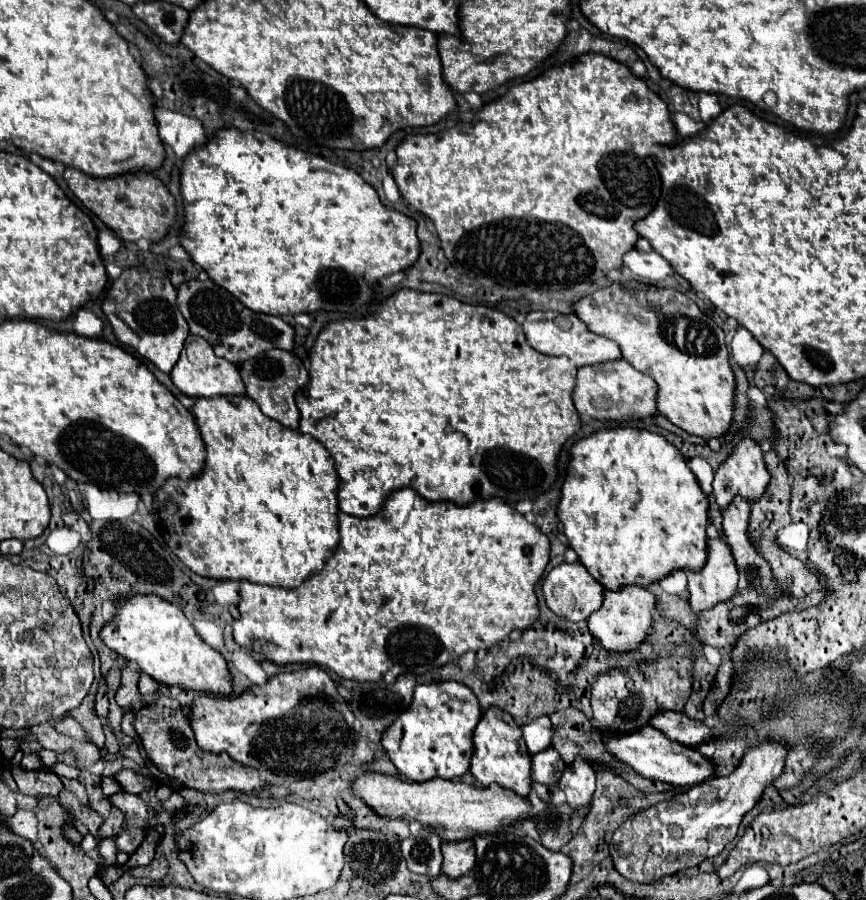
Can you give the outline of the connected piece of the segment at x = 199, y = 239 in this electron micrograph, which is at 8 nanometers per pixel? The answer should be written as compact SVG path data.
M220 128L212 138L206 140L200 148L194 148L190 154L184 156L182 168L180 168L180 194L184 202L184 240L180 240L182 248L190 254L192 262L196 262L212 282L216 282L220 288L228 290L232 296L236 296L244 306L248 306L254 312L264 312L264 314L312 314L318 310L326 312L338 312L340 316L350 316L350 314L360 314L360 310L370 304L372 296L372 284L392 272L406 270L412 266L418 256L420 256L420 242L416 238L416 222L406 218L404 214L396 210L388 210L376 190L362 180L354 170L348 170L341 164L328 162L322 156L298 150L294 146L282 144L274 140L268 134L262 132L246 132L238 128Z

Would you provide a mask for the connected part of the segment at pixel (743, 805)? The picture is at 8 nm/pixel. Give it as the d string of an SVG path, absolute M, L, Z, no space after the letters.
M762 742L744 754L740 766L730 776L708 778L708 782L700 782L700 786L692 786L672 800L626 818L610 840L614 868L624 878L646 884L720 854L736 836L742 816L754 808L764 788L782 774L786 750L784 742Z

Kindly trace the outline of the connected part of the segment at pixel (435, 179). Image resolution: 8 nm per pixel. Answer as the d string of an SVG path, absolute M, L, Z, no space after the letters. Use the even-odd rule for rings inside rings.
M594 52L582 54L572 62L552 66L534 80L514 84L504 96L476 110L470 128L469 125L471 122L459 122L440 134L406 136L396 146L396 166L392 168L398 190L408 204L412 204L418 212L434 222L446 260L456 266L456 270L472 274L472 278L496 278L496 282L508 282L508 286L542 286L542 290L544 286L546 290L572 290L572 286L578 286L582 282L598 282L598 278L602 278L606 272L622 266L622 256L632 250L640 238L634 230L634 222L646 218L660 196L660 176L656 172L656 164L650 162L650 154L646 152L652 144L674 144L678 138L664 100L652 92L642 78L634 76L626 64Z

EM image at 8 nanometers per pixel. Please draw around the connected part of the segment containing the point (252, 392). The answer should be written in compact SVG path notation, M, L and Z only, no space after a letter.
M272 348L272 350L266 350L264 354L258 354L256 358L250 358L248 362L238 364L238 370L240 370L240 376L244 380L246 394L252 400L256 400L260 410L268 418L278 420L282 426L296 430L298 422L300 422L300 412L296 408L294 396L296 396L298 388L308 384L308 370L306 370L304 362L288 350Z

